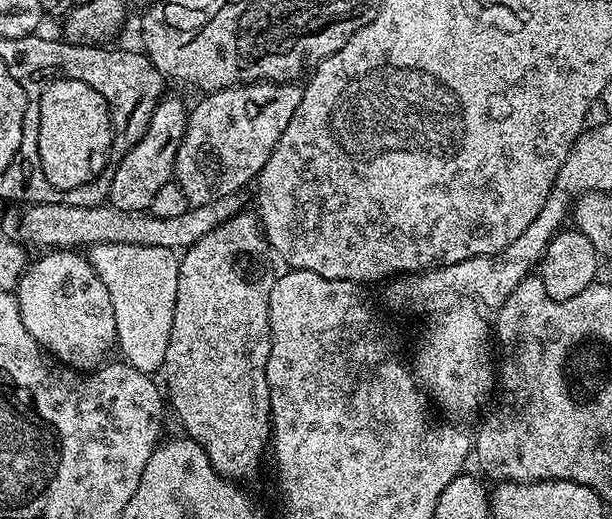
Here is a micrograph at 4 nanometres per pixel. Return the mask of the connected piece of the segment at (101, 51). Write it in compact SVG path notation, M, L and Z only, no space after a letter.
M44 36L41 42L34 42L34 54L46 54L46 50L54 50L54 54L58 54L54 62L62 62L62 58L66 58L66 62L62 62L62 66L66 66L63 78L75 78L102 91L110 106L113 126L108 158L111 163L116 164L144 136L154 115L154 109L164 97L164 91L162 91L164 76L155 68L152 60L137 49L136 51L109 50L111 48L109 45L99 44L89 46L86 50L70 50L72 45L73 42L51 40Z

